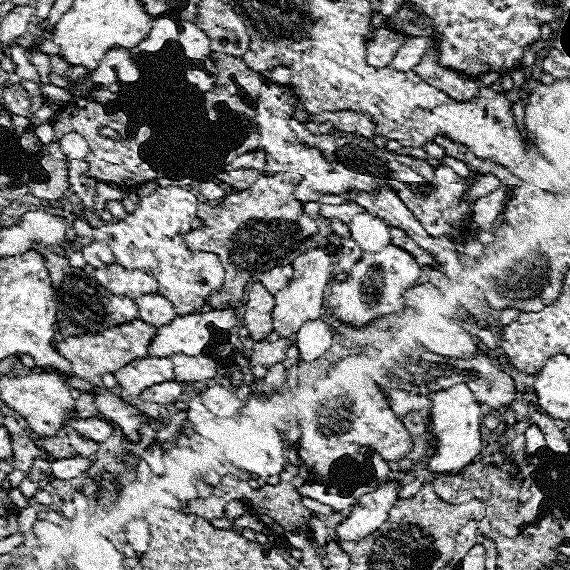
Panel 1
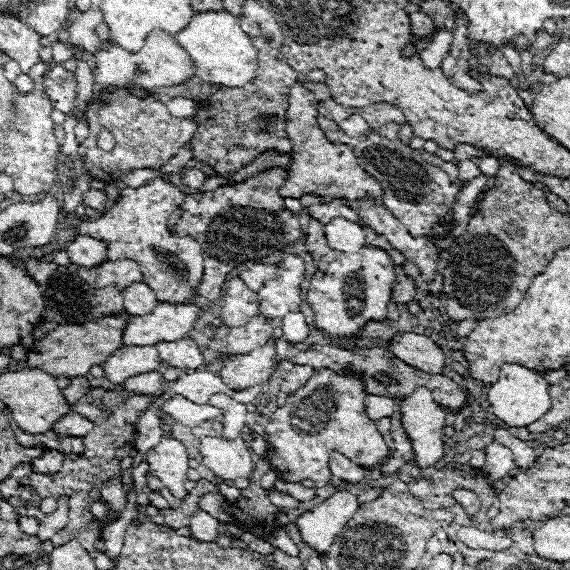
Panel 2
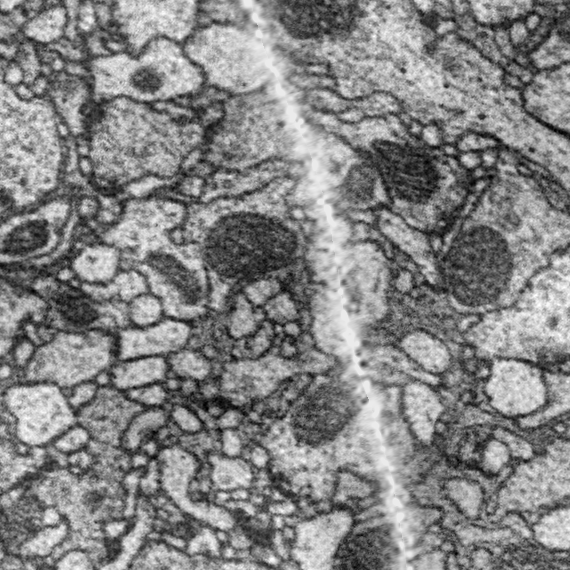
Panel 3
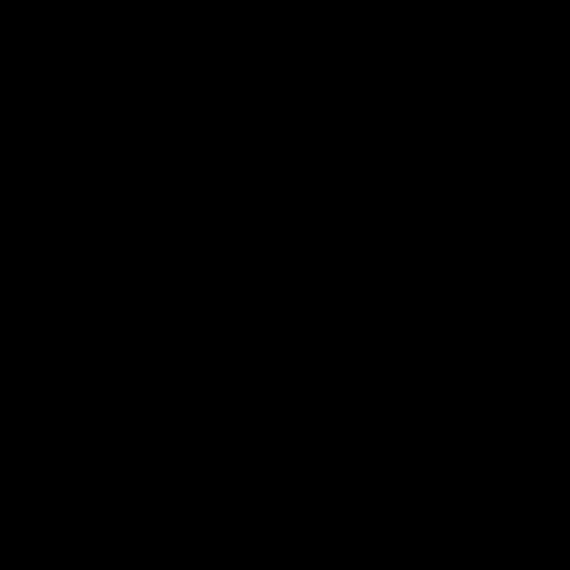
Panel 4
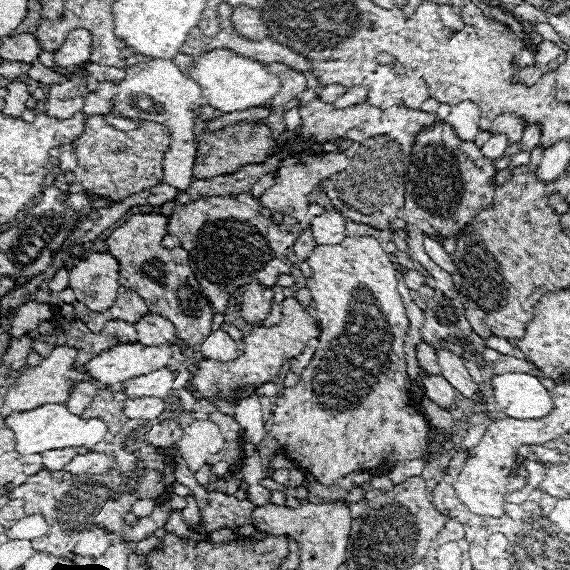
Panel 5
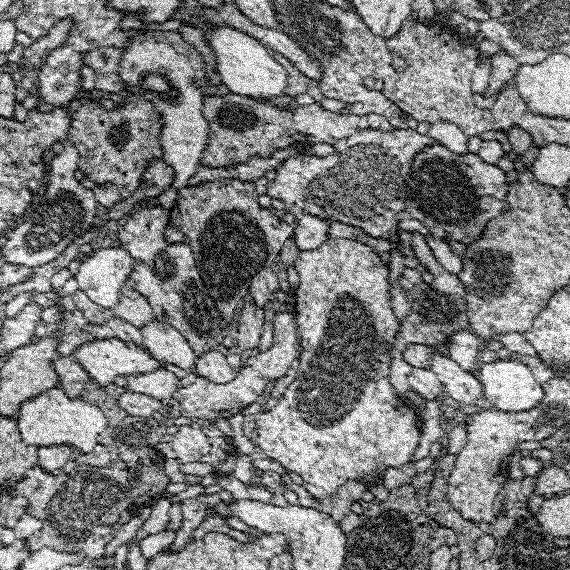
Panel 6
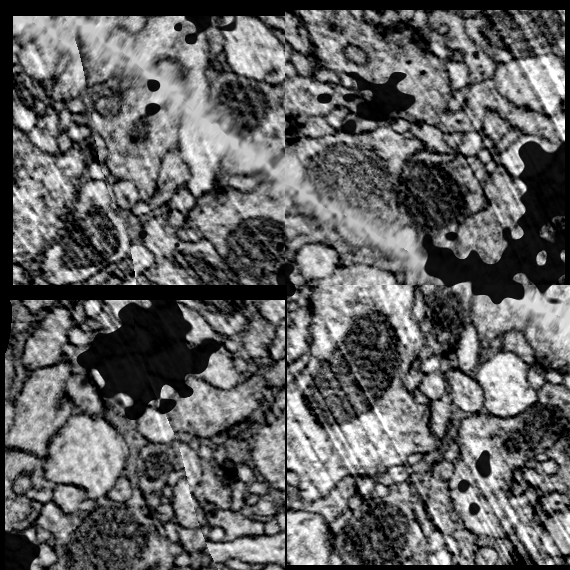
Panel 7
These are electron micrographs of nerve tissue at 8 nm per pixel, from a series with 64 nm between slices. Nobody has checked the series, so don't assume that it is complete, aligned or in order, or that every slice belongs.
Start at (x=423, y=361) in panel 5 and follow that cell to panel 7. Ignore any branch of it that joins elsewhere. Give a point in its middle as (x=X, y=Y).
(x=434, y=364)

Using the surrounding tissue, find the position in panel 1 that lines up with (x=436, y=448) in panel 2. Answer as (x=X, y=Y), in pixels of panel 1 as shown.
(x=470, y=442)

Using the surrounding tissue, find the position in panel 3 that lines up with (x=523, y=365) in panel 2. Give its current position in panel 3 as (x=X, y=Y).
(x=520, y=356)

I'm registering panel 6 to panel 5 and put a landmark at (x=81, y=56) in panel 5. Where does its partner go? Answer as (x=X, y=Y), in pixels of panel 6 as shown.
(x=66, y=39)

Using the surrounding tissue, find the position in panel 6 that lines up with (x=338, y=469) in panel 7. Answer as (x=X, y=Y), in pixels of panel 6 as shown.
(x=338, y=476)

